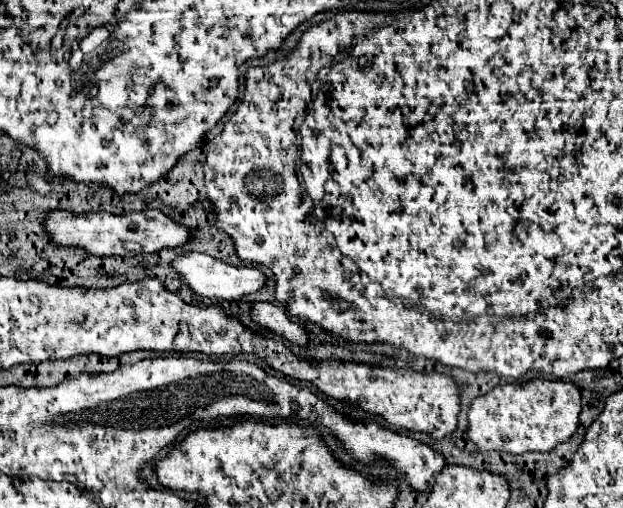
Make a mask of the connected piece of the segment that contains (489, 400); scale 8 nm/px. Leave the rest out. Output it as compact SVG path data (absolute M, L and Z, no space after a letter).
M534 378L524 384L502 384L472 402L468 436L480 450L546 452L576 432L580 408L580 388L572 382Z

